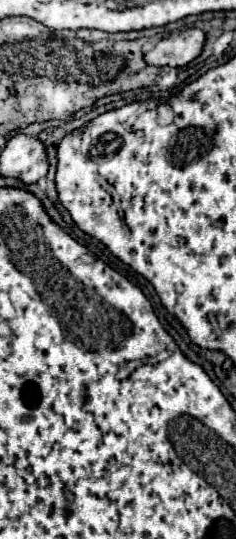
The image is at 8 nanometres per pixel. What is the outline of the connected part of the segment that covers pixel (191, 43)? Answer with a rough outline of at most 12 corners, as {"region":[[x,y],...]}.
{"region":[[190,27],[146,53],[146,63],[184,67],[206,45],[206,33]]}

